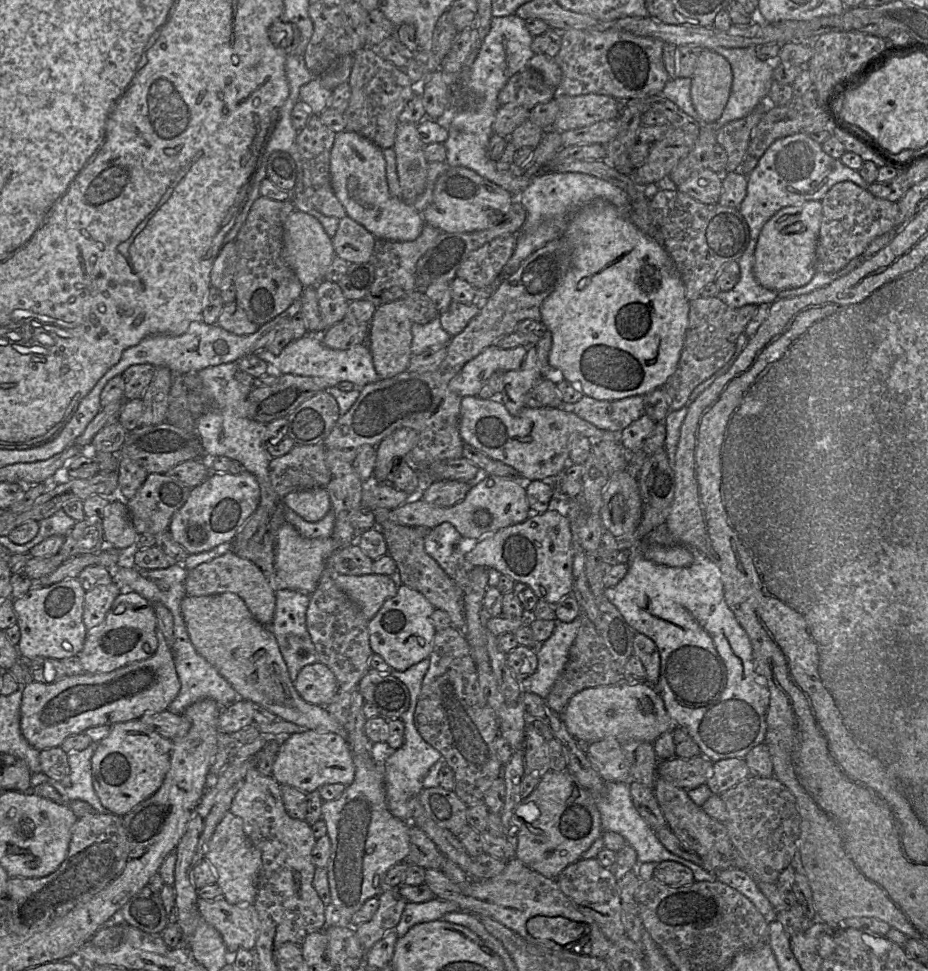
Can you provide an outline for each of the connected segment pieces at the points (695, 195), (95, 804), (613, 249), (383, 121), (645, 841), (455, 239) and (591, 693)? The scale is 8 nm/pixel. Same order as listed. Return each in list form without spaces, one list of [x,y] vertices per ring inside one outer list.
[[[706,168],[694,172],[679,186],[675,186],[669,178],[657,183],[660,190],[677,190],[703,204],[718,204],[722,192],[723,176]]]
[[[97,743],[82,751],[74,751],[68,754],[70,777],[72,785],[64,787],[60,782],[51,779],[43,772],[35,772],[30,779],[31,788],[47,783],[62,796],[65,801],[81,800],[89,803],[96,812],[110,813],[102,805],[93,787],[91,759],[97,748]]]
[[[596,200],[570,210],[568,224],[562,237],[572,250],[572,266],[555,289],[540,305],[541,323],[550,332],[552,346],[549,352],[549,365],[562,372],[564,380],[576,385],[586,396],[596,400],[620,400],[631,396],[645,396],[657,388],[663,388],[668,378],[675,372],[680,355],[684,349],[685,334],[688,327],[689,300],[685,285],[665,248],[655,239],[643,234],[628,218],[627,209],[618,209],[613,204]]]
[[[364,47],[354,54],[354,63],[348,84],[351,96],[348,107],[344,112],[345,130],[355,132],[368,139],[380,149],[393,147],[398,126],[398,117],[406,103],[416,92],[416,85],[412,84],[404,69],[400,69],[391,62],[383,59],[375,52],[375,48]]]
[[[629,781],[605,782],[601,792],[591,793],[599,810],[602,823],[602,831],[615,832],[620,834],[626,843],[630,844],[637,853],[638,863],[659,862],[665,859],[679,861],[688,866],[694,875],[695,880],[714,881],[715,872],[709,871],[702,865],[686,859],[674,851],[666,848],[658,839],[656,832],[648,825],[635,808],[629,788]]]
[[[514,199],[509,212],[504,215],[501,223],[493,225],[487,229],[467,232],[467,233],[449,233],[440,232],[432,245],[418,260],[416,265],[415,285],[416,290],[424,293],[431,284],[450,283],[456,276],[461,263],[466,260],[469,254],[483,246],[492,239],[505,234],[516,235],[526,219],[526,211],[521,203]]]
[[[624,681],[581,690],[574,694],[561,714],[568,733],[584,746],[614,737],[620,744],[629,741],[653,743],[675,727],[663,699],[653,685],[628,684]]]

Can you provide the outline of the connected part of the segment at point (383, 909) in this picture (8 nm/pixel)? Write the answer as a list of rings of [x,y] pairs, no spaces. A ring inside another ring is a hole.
[[[397,887],[386,888],[378,896],[378,900],[379,907],[372,919],[354,927],[364,952],[383,938],[387,932],[395,929],[408,903],[400,895]]]

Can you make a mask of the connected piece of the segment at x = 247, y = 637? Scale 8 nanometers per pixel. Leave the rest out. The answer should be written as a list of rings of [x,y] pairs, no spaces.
[[[237,594],[187,595],[182,599],[180,609],[191,643],[227,680],[239,698],[262,706],[274,714],[276,720],[291,722],[307,730],[328,731],[346,737],[345,728],[325,707],[307,703],[299,696],[270,627],[255,620]]]

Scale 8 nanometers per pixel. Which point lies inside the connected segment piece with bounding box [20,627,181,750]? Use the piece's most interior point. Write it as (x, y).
(50, 713)

